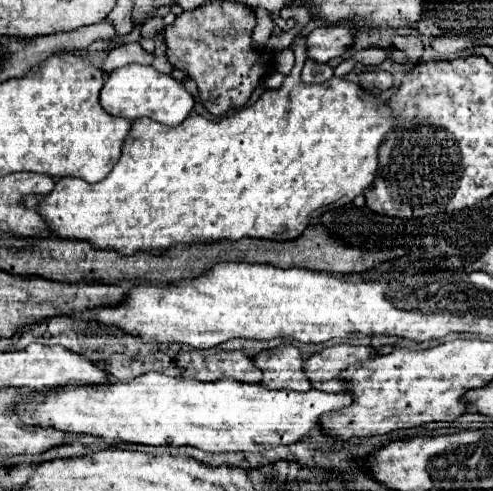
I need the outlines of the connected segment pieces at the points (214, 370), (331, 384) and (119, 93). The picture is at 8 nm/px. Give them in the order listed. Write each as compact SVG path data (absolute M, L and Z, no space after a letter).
M197 351L179 353L175 357L177 367L185 369L191 375L197 375L201 381L215 379L235 379L247 383L259 383L263 373L255 367L253 359L245 351L219 351L215 355L199 355Z
M333 345L319 353L313 353L311 359L305 361L305 375L313 383L315 389L321 391L347 391L349 383L341 379L341 371L345 371L351 363L365 361L375 355L373 347L365 345Z
M137 63L119 67L113 73L109 73L101 89L101 107L111 115L129 121L135 121L139 117L151 117L163 125L175 127L181 121L185 121L189 111L193 111L193 105L193 95L189 95L189 91L179 81L175 81L171 75L155 71L153 67Z

